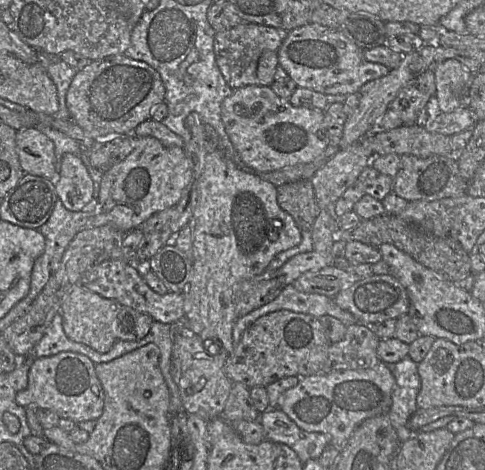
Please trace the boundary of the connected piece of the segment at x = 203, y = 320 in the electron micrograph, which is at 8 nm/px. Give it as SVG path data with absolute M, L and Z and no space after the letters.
M207 123L204 127L205 165L197 182L197 203L193 211L194 260L192 276L183 292L184 323L189 333L202 339L217 340L228 355L234 352L233 329L236 314L237 294L241 284L262 274L273 258L282 251L297 246L301 240L301 229L277 202L277 187L251 173L242 170L228 159L218 148L218 134Z

